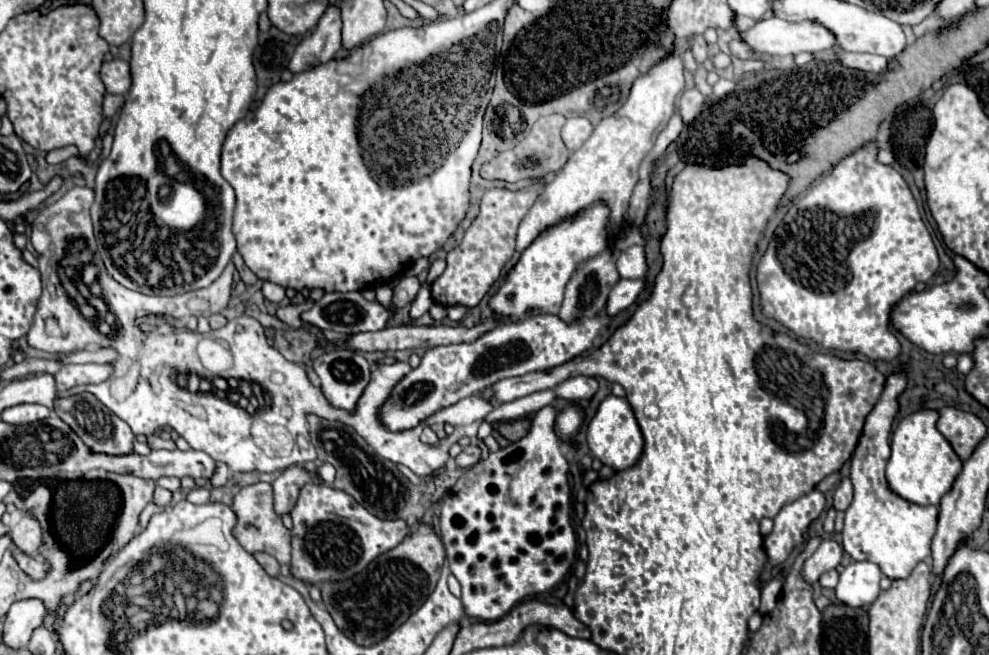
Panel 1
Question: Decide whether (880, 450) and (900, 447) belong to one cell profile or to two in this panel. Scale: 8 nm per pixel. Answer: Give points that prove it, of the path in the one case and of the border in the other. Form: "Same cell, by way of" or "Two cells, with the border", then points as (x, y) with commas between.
Two cells, with the border (894, 427), (892, 437), (890, 437), (891, 457), (887, 464), (886, 477), (893, 492), (909, 501)

